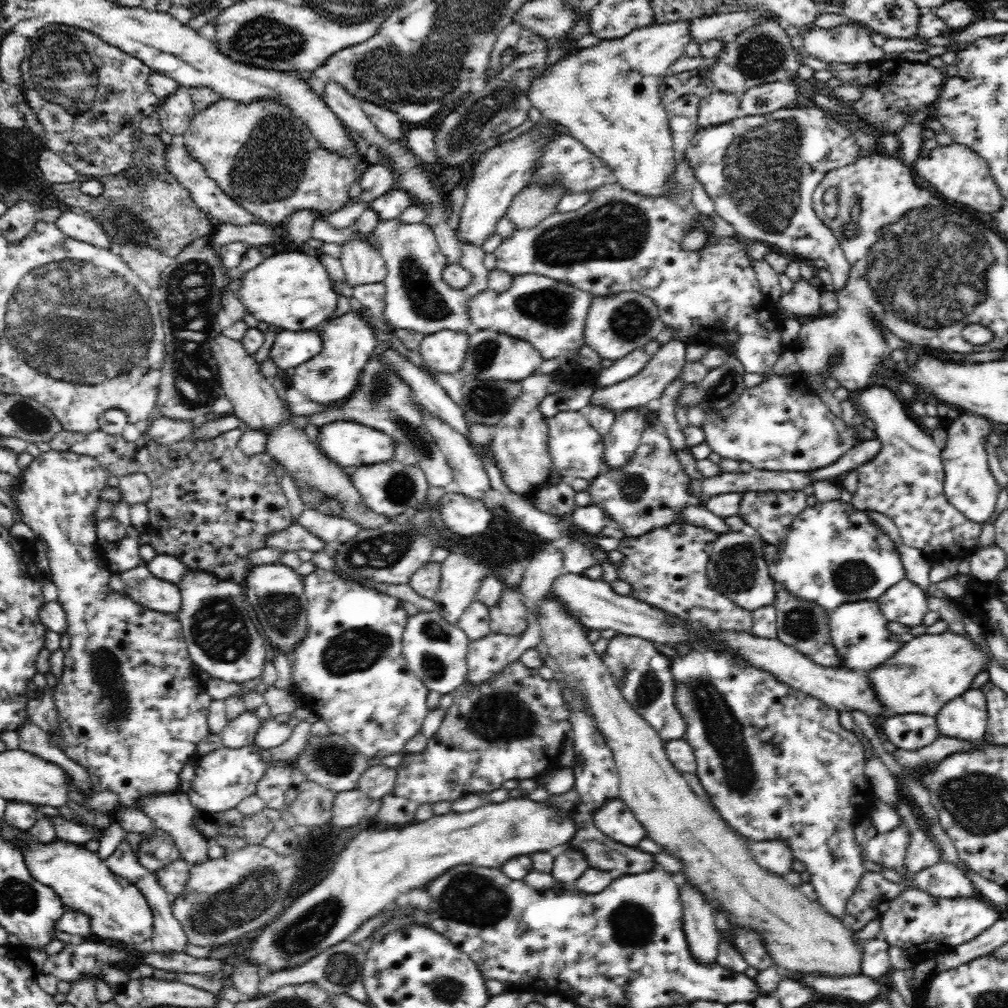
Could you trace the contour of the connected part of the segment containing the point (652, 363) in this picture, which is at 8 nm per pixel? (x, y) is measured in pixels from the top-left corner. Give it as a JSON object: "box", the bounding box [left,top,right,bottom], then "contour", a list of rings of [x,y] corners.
{"box":[589,340,687,414],"contour":[[[671,340],[666,346],[661,348],[648,361],[648,364],[632,378],[617,382],[613,385],[608,385],[604,388],[594,388],[589,399],[589,404],[596,407],[606,407],[618,414],[620,411],[628,409],[645,408],[650,400],[656,400],[662,396],[664,389],[685,367],[686,364],[686,346],[687,343],[678,340]]]}

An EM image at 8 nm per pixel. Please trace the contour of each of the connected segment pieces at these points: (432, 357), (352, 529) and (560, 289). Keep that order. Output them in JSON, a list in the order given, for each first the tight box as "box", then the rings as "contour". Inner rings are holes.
[{"box":[419,330,469,374],"contour":[[[442,330],[426,335],[419,347],[423,362],[436,372],[454,374],[462,368],[468,352],[469,334]]]},{"box":[297,509,361,545],"contour":[[[306,509],[298,518],[297,523],[331,545],[338,542],[348,542],[361,529],[350,519],[334,516],[319,509]]]},{"box":[466,274,593,375],"contour":[[[530,274],[514,277],[512,286],[504,292],[497,293],[490,289],[478,292],[476,296],[468,298],[466,309],[468,309],[468,319],[474,330],[485,329],[528,341],[541,353],[542,358],[546,360],[556,358],[560,362],[557,372],[564,371],[580,375],[578,351],[585,345],[584,322],[586,322],[586,312],[590,308],[590,300],[593,297],[590,293],[574,288],[570,284],[552,280],[546,276]]]}]

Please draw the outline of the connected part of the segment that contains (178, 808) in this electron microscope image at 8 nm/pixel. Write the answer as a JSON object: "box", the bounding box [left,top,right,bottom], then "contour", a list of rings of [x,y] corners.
{"box":[134,790,208,864],"contour":[[[168,790],[168,792],[148,792],[140,798],[136,798],[134,808],[143,814],[146,814],[153,823],[153,830],[162,830],[173,836],[176,846],[178,846],[181,858],[189,864],[198,864],[208,860],[208,845],[204,835],[193,826],[194,820],[199,816],[199,811],[190,802],[187,793],[181,793],[177,790]]]}

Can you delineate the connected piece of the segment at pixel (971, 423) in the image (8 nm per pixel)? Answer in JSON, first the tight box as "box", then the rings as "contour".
{"box":[941,410,998,522],"contour":[[[962,410],[954,422],[946,425],[947,441],[941,457],[946,472],[944,492],[953,504],[969,521],[986,522],[994,512],[998,498],[998,484],[988,469],[988,453],[984,445],[992,434],[993,422],[979,414]]]}

